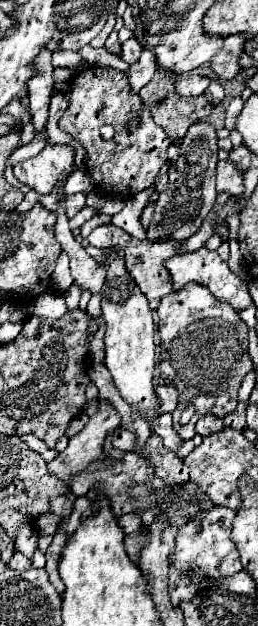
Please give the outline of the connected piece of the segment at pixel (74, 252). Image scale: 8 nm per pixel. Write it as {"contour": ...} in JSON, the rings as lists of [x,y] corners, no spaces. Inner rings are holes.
{"contour":[[[60,201],[56,207],[56,239],[62,245],[62,249],[68,253],[70,257],[70,273],[74,277],[74,281],[80,287],[90,289],[92,293],[98,293],[106,281],[106,267],[110,265],[110,261],[114,259],[114,253],[110,253],[110,257],[106,259],[104,265],[96,263],[94,257],[90,257],[84,247],[74,239],[72,229],[68,227],[68,217],[64,211],[64,203]]]}

